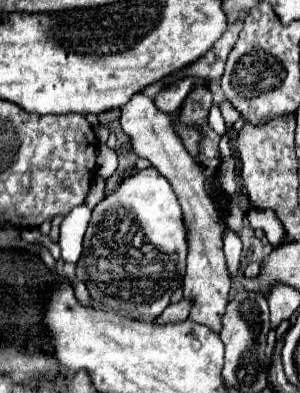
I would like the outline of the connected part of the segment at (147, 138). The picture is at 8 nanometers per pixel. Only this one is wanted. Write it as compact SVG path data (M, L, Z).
M142 92L134 94L132 100L124 106L120 124L124 134L130 138L132 150L150 160L150 164L168 178L172 184L178 202L184 212L184 222L188 226L188 268L184 276L184 298L192 302L192 310L188 320L206 324L214 334L220 334L222 330L222 316L230 300L230 276L222 252L222 234L226 230L226 224L222 222L222 212L216 210L210 194L204 188L206 174L196 166L194 158L186 152L180 138L170 126L172 116L166 112L160 112L154 102L144 96Z

